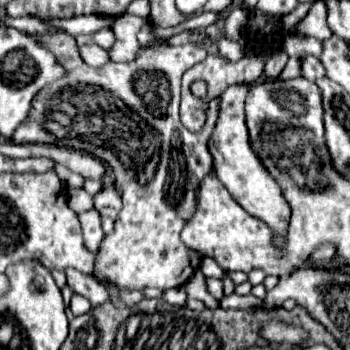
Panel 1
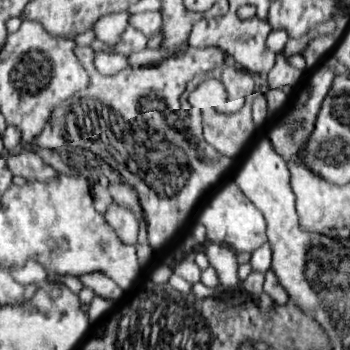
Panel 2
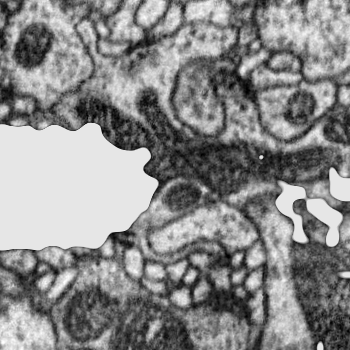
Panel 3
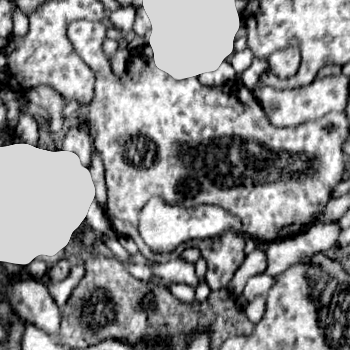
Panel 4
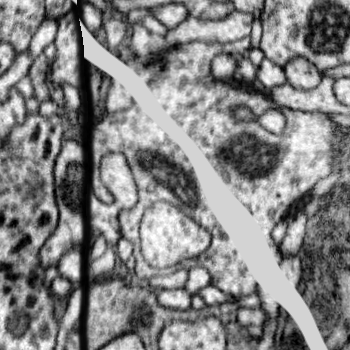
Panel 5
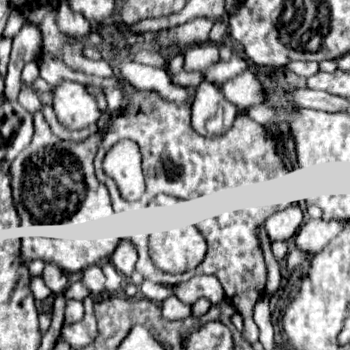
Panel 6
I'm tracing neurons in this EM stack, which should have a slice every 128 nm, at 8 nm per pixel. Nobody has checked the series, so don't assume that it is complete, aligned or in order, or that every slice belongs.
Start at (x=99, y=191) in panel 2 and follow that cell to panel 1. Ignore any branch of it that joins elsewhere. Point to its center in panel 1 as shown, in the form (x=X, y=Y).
(x=80, y=202)

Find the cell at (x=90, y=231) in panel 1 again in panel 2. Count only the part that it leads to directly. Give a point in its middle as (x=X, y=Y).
(x=124, y=221)

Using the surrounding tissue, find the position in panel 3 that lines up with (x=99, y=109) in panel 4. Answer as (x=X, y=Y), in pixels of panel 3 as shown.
(x=102, y=106)

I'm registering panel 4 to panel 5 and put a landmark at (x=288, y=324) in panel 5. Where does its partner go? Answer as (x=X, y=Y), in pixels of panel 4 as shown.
(x=278, y=314)

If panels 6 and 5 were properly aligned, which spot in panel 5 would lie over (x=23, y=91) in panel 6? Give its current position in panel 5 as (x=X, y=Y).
(x=59, y=88)

